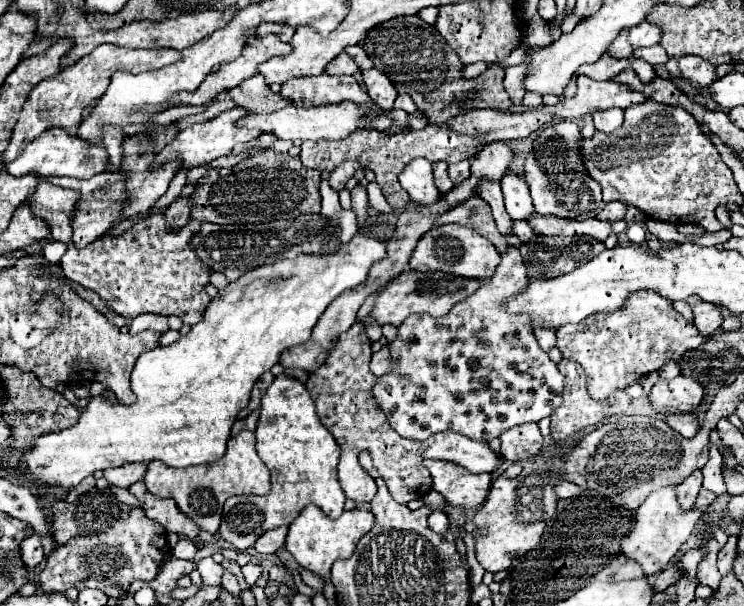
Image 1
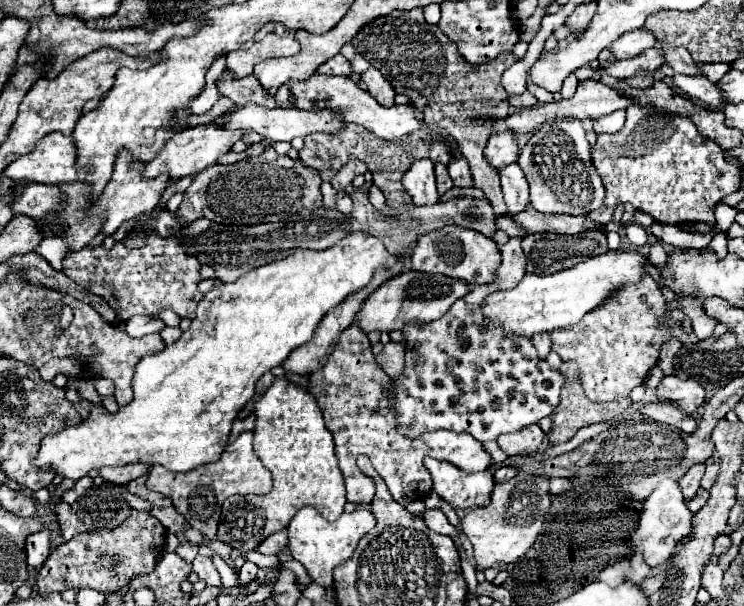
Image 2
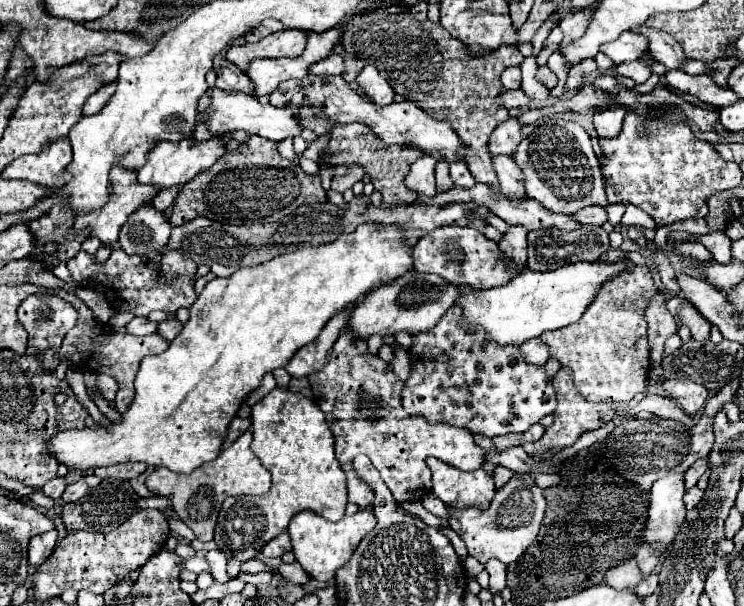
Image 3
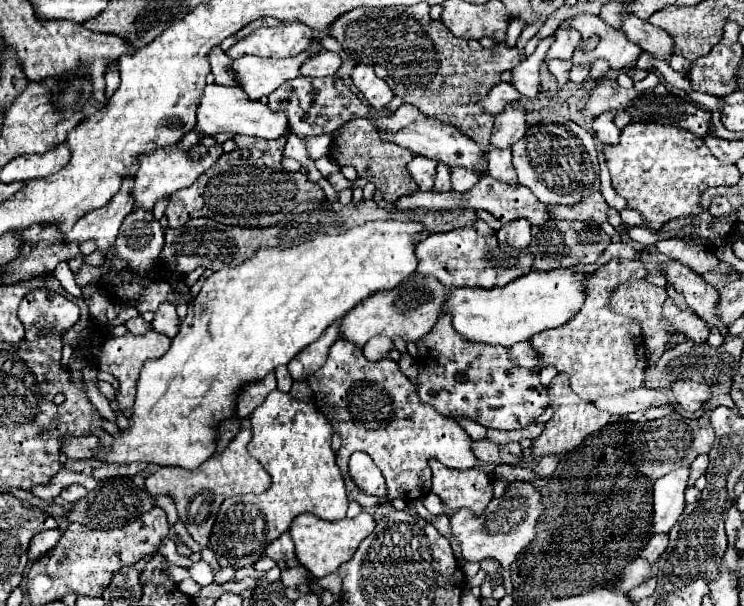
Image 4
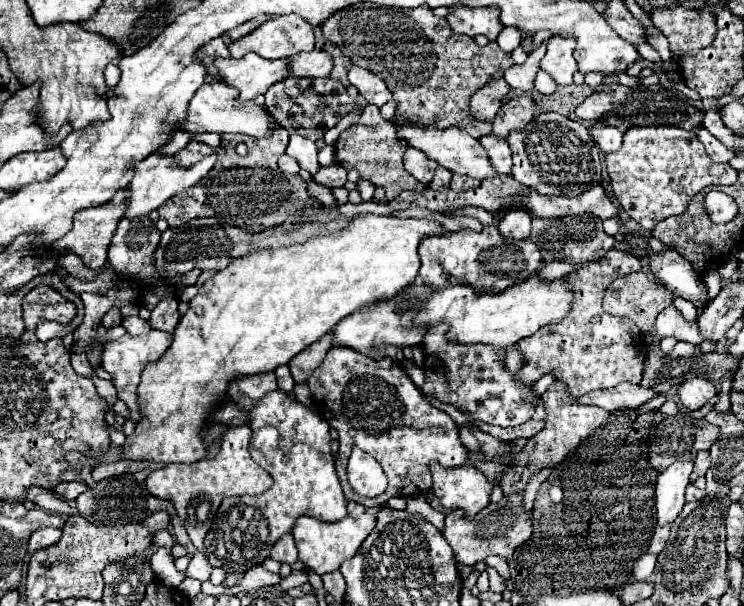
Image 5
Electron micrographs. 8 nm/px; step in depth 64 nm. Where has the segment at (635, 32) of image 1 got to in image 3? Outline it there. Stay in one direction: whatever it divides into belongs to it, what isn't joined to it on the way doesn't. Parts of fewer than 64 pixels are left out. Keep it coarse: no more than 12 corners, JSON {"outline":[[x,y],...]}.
{"outline":[[622,32],[602,52],[614,64],[638,60],[648,50],[648,38]]}

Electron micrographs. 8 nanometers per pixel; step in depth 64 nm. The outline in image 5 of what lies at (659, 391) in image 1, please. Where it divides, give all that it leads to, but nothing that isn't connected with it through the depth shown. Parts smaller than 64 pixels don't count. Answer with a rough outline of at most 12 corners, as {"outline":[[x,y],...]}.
{"outline":[[704,378],[678,386],[678,398],[688,410],[700,410],[716,388]]}

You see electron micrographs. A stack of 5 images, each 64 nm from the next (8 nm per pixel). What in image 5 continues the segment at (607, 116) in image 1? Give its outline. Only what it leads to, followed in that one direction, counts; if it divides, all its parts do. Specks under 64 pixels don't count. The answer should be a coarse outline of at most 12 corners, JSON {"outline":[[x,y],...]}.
{"outline":[[606,122],[592,124],[590,134],[602,152],[622,146],[622,132]]}

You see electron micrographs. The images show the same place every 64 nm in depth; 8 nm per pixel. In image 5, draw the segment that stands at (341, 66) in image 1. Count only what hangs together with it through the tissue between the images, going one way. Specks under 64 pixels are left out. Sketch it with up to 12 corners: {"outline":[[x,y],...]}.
{"outline":[[322,50],[290,58],[294,76],[326,78],[334,62]]}

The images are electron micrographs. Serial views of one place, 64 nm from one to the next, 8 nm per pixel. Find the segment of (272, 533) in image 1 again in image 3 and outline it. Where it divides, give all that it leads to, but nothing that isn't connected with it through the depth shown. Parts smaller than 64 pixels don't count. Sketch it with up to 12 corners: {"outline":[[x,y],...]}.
{"outline":[[282,532],[262,548],[262,554],[276,558],[288,552],[290,536]]}

